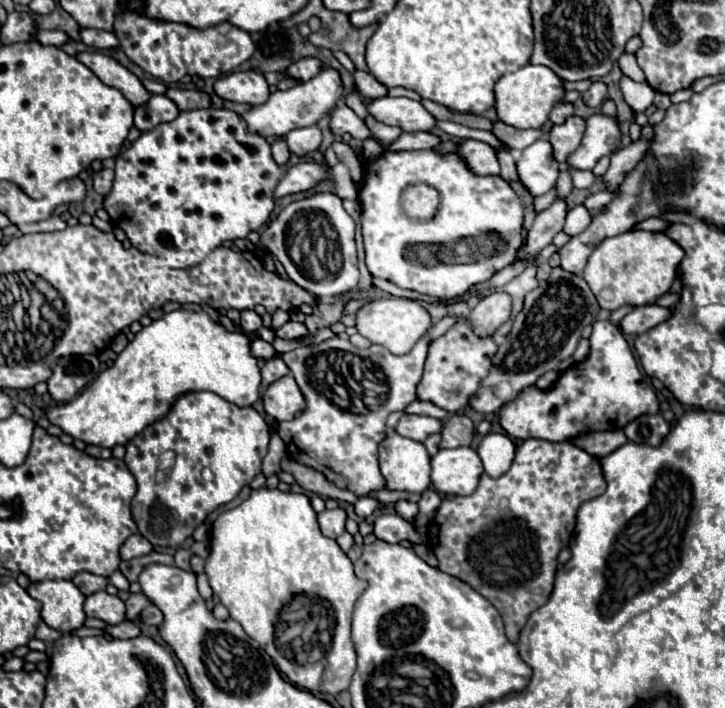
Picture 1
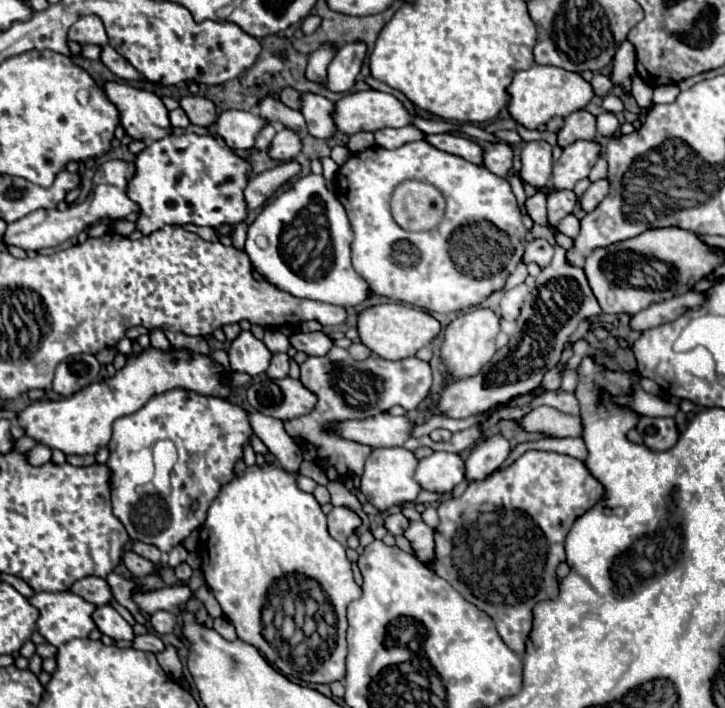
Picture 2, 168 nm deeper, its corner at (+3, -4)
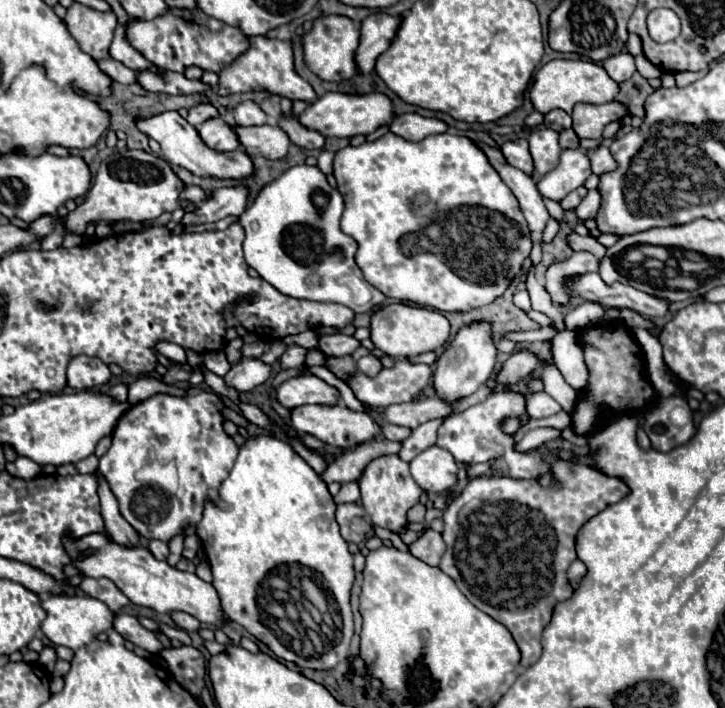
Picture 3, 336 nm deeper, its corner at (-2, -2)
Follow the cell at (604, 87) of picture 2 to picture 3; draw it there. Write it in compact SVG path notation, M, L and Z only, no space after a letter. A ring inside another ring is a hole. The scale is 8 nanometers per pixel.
M623 52L623 54L617 54L617 56L607 58L607 60L603 62L603 68L607 70L607 74L609 74L617 84L621 84L621 82L625 82L625 80L629 80L629 78L633 76L633 72L635 72L635 60L633 60L631 54Z

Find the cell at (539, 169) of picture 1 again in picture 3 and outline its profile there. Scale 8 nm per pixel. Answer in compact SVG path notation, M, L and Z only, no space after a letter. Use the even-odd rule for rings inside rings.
M551 128L531 132L529 152L533 156L533 166L535 166L537 174L543 176L543 174L551 172L551 168L555 168L559 164L559 154L561 154L561 146L557 142L557 132Z

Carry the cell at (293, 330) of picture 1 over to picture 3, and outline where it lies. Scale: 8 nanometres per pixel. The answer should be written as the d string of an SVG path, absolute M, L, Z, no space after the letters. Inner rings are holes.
M323 334L319 338L319 350L325 356L347 356L353 354L353 350L359 346L359 340L353 336L343 336L343 334Z

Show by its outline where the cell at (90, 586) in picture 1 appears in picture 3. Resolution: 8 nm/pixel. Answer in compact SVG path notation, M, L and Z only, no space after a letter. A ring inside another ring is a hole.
M87 576L87 578L83 578L83 582L79 584L79 588L85 594L89 594L89 596L101 600L101 602L105 602L113 612L119 612L121 606L127 604L125 602L127 600L125 594L111 580L107 580L107 578L89 578Z

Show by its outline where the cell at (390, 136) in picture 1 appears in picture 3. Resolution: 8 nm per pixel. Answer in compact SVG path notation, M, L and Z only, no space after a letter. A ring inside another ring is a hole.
M401 114L395 116L395 120L389 124L389 130L403 140L419 142L425 136L447 132L447 124L437 118L425 118L419 114Z

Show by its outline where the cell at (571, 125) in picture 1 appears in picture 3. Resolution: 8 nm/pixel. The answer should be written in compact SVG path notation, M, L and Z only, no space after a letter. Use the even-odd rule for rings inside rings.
M619 102L607 104L577 104L573 108L573 130L579 138L601 138L605 124L613 120L621 120L627 116L627 110Z

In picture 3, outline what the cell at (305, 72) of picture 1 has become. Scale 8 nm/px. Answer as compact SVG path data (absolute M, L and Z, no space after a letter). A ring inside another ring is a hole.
M323 16L317 18L311 32L303 36L303 52L305 52L305 62L307 66L327 82L341 82L345 78L351 78L357 74L355 62L353 62L353 52L359 44L359 24L345 16Z

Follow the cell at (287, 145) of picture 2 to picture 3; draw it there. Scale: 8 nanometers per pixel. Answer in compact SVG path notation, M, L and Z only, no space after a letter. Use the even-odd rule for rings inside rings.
M235 126L235 130L239 134L241 144L247 148L251 156L255 156L257 152L263 158L281 160L287 156L291 148L287 132L283 132L279 126L249 126L249 128Z

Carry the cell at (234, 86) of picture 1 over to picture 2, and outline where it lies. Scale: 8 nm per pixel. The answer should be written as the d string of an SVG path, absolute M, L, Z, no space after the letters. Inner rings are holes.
M272 96L260 98L258 106L260 106L260 118L264 118L266 122L276 124L276 126L282 124L282 126L294 130L296 134L306 134L306 124L298 110L284 106L280 100L276 100Z

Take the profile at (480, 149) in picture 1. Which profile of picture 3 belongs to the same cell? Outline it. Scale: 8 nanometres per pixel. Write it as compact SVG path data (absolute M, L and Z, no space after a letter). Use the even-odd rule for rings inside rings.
M515 138L515 140L505 142L501 146L501 152L503 152L507 164L523 170L525 174L533 174L533 158L529 154L529 146L527 146L525 138Z

